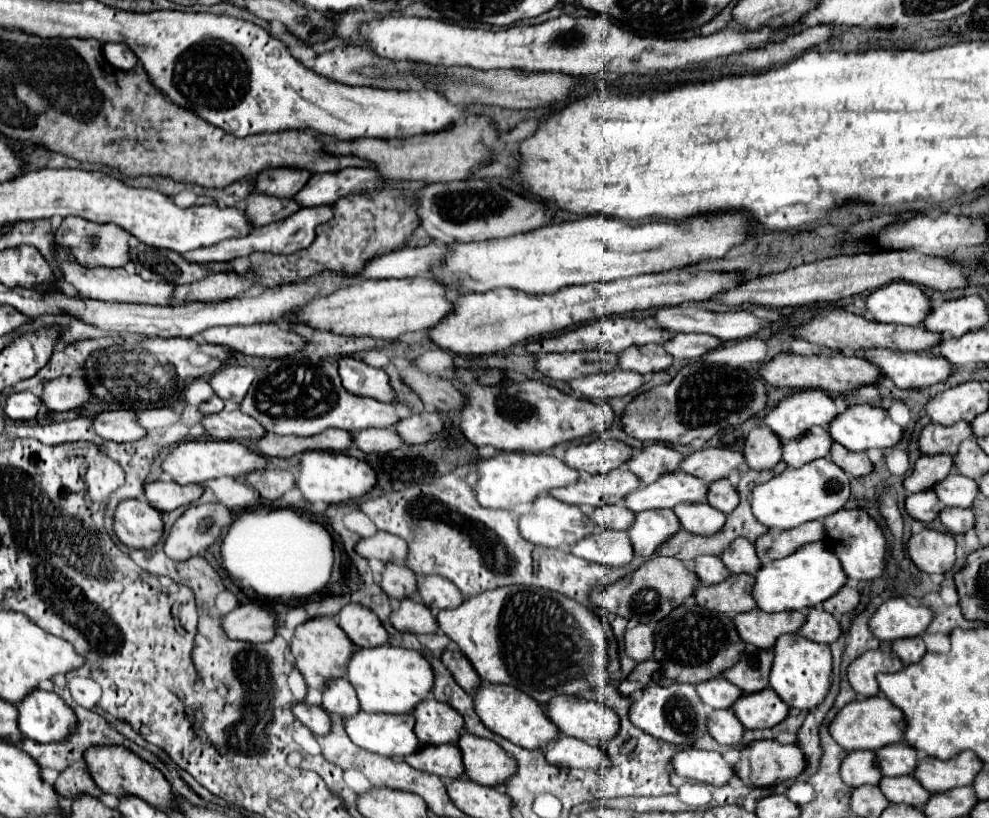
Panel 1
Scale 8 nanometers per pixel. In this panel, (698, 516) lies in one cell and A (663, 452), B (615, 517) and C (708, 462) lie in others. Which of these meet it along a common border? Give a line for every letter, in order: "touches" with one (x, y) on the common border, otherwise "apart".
A: apart
B: apart
C: apart

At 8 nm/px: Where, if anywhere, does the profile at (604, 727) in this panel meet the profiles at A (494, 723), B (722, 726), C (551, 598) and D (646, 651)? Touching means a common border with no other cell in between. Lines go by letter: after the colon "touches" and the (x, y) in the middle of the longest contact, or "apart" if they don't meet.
A: touches (552, 721)
B: apart
C: touches (560, 695)
D: apart

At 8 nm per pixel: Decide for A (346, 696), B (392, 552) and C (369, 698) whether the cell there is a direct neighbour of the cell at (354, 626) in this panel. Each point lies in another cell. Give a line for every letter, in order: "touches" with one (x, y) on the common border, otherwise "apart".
A: apart
B: apart
C: touches (373, 646)

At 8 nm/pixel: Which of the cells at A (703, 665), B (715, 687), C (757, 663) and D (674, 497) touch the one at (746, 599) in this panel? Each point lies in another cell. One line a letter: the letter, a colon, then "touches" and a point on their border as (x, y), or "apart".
A: touches (713, 610)
B: apart
C: apart
D: apart

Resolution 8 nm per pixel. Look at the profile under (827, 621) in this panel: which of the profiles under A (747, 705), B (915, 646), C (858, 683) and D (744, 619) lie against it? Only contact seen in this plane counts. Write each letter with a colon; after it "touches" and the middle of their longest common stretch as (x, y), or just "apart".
A: apart
B: apart
C: apart
D: touches (803, 624)

